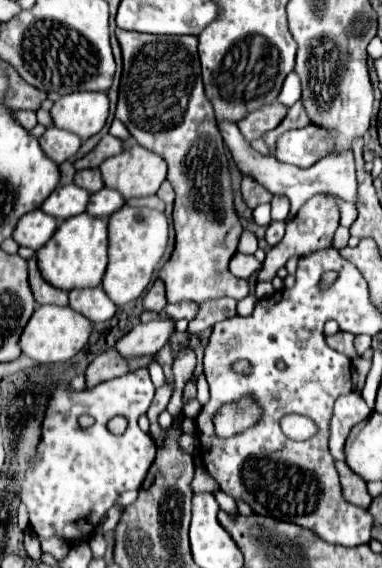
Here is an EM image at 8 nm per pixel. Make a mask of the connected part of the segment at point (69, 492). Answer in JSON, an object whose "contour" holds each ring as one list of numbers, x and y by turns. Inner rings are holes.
{"contour":[[136,370,126,376,100,382,94,388,70,388,72,386,66,384,66,388,54,388,54,392,50,392,50,404,46,404,46,416,42,420,42,440,38,444,34,460,30,462,30,468,20,480,18,496,20,502,24,502,24,506,28,508,30,526,40,540,58,536,68,544,76,544,88,540,94,534,94,530,102,524,106,512,116,504,120,494,140,488,148,468,154,462,156,444,138,428,138,418,148,410,154,398,154,384,148,370],[114,416,128,418,128,430,122,436,112,436,106,428,106,422]]}

